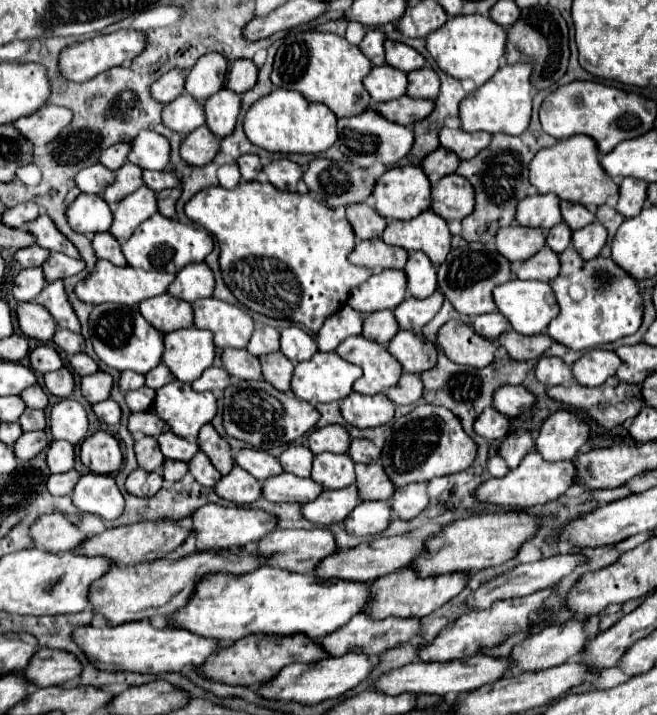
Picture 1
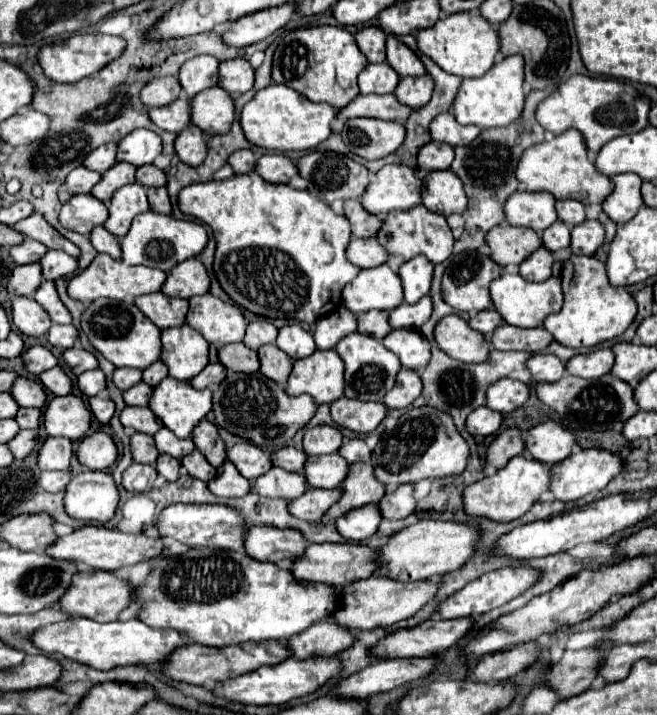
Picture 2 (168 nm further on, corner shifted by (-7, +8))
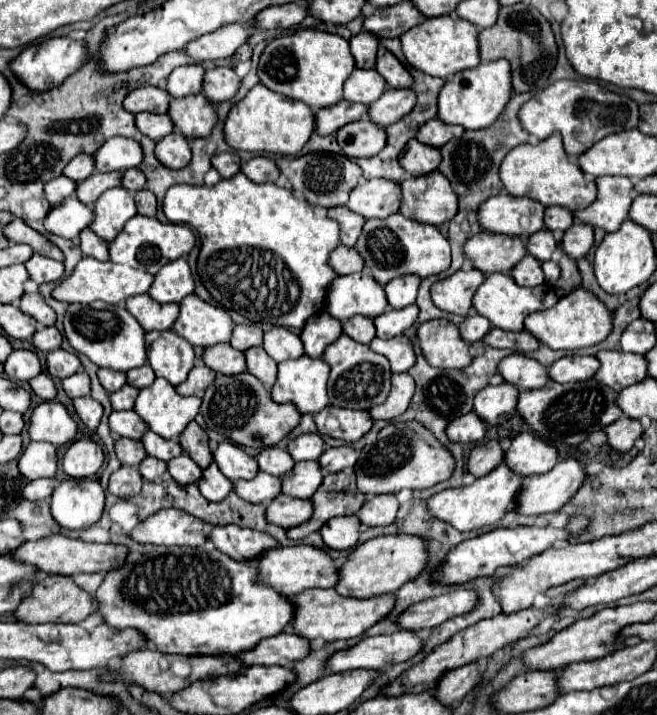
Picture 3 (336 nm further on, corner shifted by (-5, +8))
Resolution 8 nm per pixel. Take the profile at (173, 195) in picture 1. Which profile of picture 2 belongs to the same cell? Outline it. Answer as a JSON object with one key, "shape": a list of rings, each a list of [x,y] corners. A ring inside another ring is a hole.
{"shape":[[[152,187],[152,189],[148,189],[148,201],[150,201],[150,209],[152,209],[152,211],[170,215],[172,205],[170,205],[166,187]]]}

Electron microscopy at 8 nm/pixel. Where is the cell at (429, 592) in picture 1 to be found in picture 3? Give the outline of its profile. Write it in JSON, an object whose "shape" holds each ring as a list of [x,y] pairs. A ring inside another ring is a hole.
{"shape":[[[306,589],[304,593],[296,595],[296,621],[292,621],[294,633],[302,635],[310,641],[338,641],[338,639],[354,639],[368,631],[372,625],[382,621],[390,615],[396,605],[396,597],[392,593],[382,597],[370,599],[356,599],[356,597],[340,597],[336,589]]]}

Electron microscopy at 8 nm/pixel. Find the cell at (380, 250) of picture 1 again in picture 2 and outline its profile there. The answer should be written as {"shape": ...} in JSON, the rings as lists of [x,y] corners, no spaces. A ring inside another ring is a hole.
{"shape":[[[370,237],[370,239],[352,239],[350,245],[346,247],[346,257],[358,265],[360,269],[370,269],[378,267],[388,261],[388,253],[380,247],[380,243]]]}

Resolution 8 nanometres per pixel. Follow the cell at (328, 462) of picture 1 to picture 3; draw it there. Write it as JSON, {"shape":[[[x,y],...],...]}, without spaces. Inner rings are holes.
{"shape":[[[300,461],[292,467],[292,473],[286,473],[282,477],[284,493],[300,499],[310,499],[320,487],[322,479],[324,475],[318,461]]]}

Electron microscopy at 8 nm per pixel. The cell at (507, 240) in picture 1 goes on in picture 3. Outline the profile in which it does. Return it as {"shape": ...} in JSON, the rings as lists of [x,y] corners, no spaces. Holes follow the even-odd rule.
{"shape":[[[482,231],[474,235],[466,245],[464,253],[470,257],[476,269],[482,273],[508,273],[528,253],[526,243],[520,237],[508,237],[500,233]]]}

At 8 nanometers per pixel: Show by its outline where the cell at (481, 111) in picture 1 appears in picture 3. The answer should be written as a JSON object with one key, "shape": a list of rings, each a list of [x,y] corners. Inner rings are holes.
{"shape":[[[504,59],[482,63],[476,69],[466,69],[446,81],[438,99],[438,119],[450,125],[462,125],[464,129],[484,129],[492,125],[506,109],[512,97],[512,71]]]}

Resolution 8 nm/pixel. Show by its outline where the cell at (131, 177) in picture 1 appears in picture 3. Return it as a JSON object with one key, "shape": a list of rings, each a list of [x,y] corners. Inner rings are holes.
{"shape":[[[110,171],[110,173],[92,173],[92,177],[84,179],[78,183],[76,189],[76,197],[84,203],[84,205],[94,205],[96,199],[112,189],[112,187],[120,187],[122,185],[122,171]]]}

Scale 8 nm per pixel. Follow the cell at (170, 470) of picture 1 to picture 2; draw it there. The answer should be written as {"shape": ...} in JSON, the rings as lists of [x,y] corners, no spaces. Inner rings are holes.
{"shape":[[[158,455],[156,471],[158,471],[158,475],[166,477],[166,481],[176,481],[178,479],[178,471],[180,471],[180,461],[170,457],[170,455]]]}

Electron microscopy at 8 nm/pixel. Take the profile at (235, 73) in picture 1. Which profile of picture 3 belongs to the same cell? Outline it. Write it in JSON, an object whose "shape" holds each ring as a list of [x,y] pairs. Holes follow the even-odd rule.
{"shape":[[[216,67],[206,71],[204,77],[204,95],[210,103],[218,105],[222,101],[232,99],[240,89],[240,77],[234,73],[232,67]]]}

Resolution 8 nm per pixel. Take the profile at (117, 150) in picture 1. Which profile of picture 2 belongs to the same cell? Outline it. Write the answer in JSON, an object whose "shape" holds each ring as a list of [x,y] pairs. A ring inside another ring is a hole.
{"shape":[[[106,143],[106,145],[94,149],[94,153],[88,153],[82,165],[84,165],[86,169],[104,173],[104,171],[108,171],[114,163],[116,163],[116,143]]]}

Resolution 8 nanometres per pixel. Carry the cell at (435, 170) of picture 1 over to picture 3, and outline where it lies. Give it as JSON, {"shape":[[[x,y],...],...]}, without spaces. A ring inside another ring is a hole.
{"shape":[[[412,139],[412,141],[408,141],[400,161],[408,173],[428,175],[438,169],[438,165],[442,161],[442,153],[436,147],[428,147],[428,145]]]}

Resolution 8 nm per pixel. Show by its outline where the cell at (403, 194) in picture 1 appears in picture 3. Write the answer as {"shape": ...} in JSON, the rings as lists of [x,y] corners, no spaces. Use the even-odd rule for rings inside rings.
{"shape":[[[378,177],[368,179],[360,183],[356,189],[352,189],[348,209],[366,219],[388,217],[390,213],[396,213],[400,209],[400,201],[402,201],[400,183]]]}

